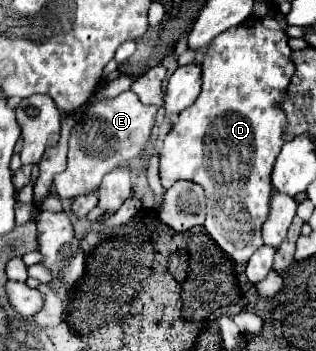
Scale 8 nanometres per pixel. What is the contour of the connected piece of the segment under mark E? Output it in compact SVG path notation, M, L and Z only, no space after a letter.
M123 91L115 99L101 99L81 113L71 129L67 169L53 181L61 199L73 199L79 195L95 193L103 177L119 167L127 167L133 159L141 157L155 127L159 107L143 105L133 91Z

